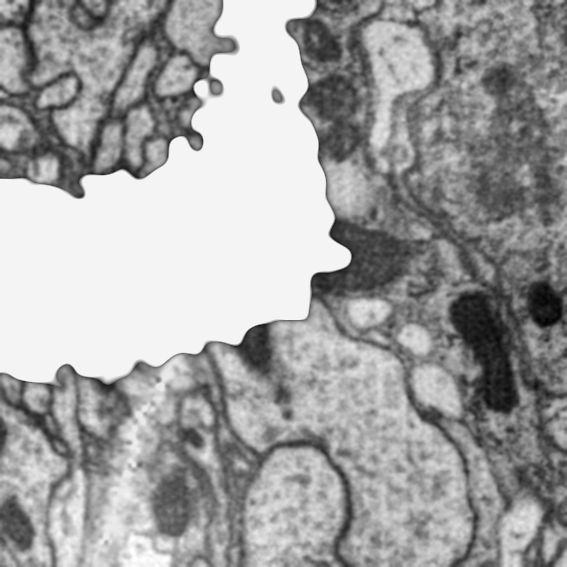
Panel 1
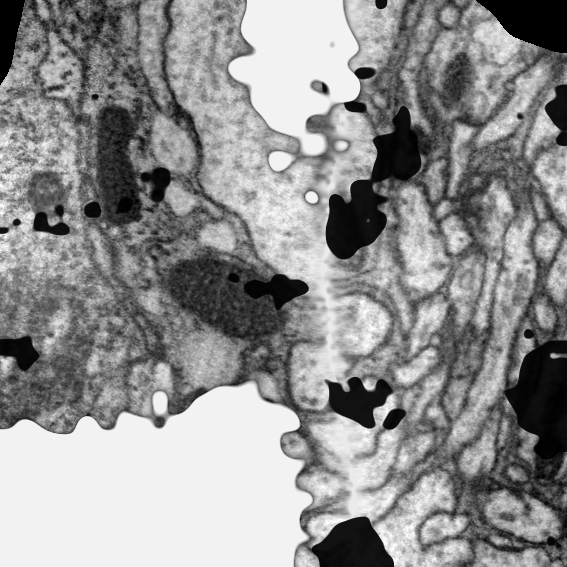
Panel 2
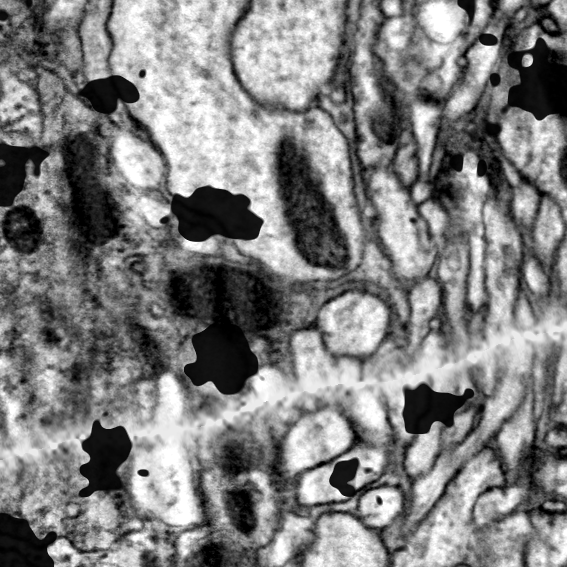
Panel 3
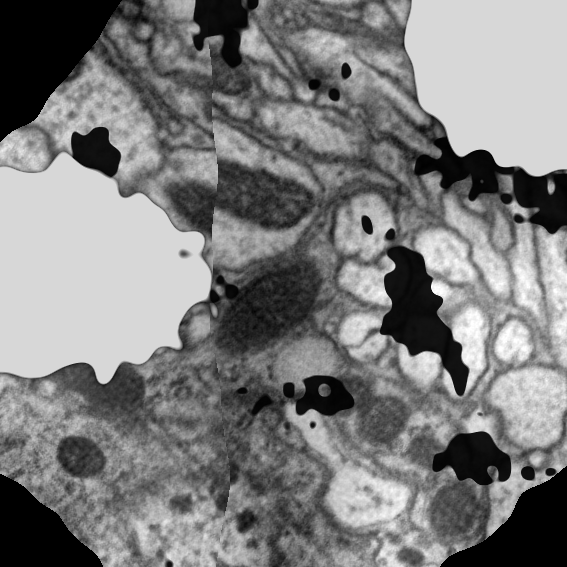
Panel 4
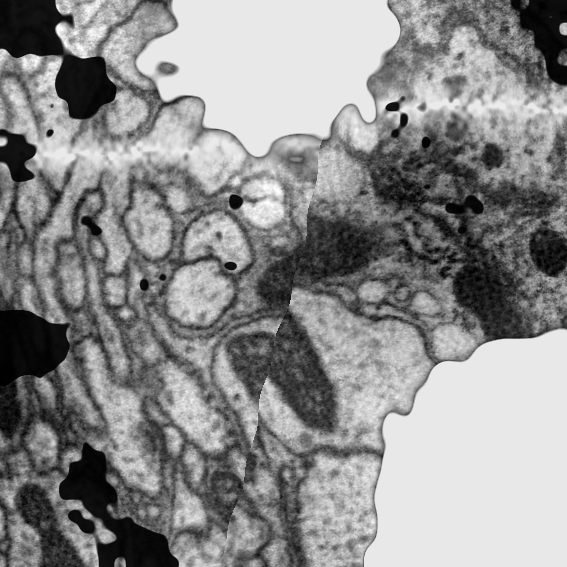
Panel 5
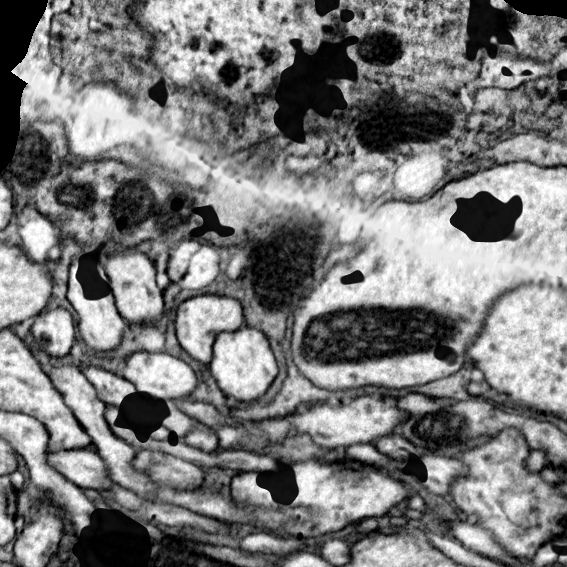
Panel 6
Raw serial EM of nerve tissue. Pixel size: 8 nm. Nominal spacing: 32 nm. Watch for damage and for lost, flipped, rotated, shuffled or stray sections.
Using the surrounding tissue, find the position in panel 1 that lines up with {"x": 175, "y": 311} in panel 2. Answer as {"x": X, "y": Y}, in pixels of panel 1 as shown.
{"x": 386, "y": 228}

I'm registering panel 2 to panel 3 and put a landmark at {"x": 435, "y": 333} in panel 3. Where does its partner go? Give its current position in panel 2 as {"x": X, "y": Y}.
{"x": 435, "y": 346}

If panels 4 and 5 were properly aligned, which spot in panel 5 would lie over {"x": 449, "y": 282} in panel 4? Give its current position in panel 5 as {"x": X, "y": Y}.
{"x": 161, "y": 196}

